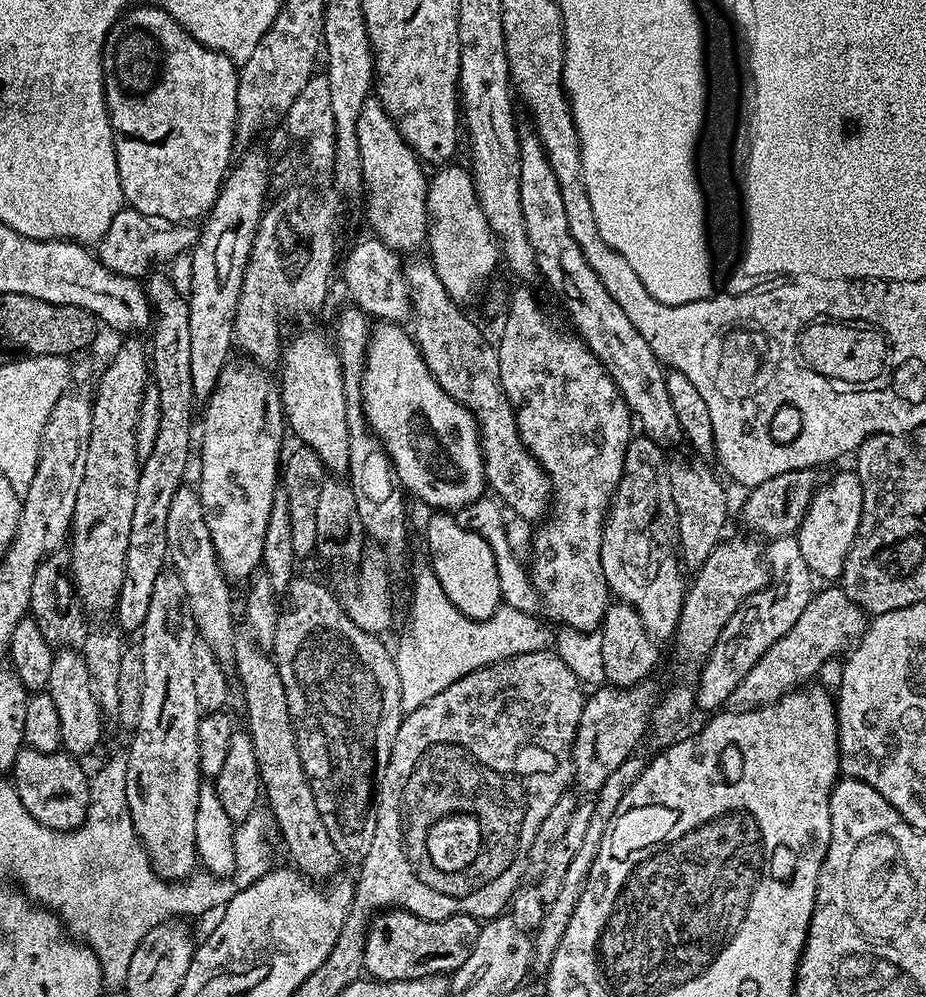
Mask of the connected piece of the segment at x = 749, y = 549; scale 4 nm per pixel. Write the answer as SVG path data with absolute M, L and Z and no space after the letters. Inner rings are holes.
M729 535L721 539L710 558L706 558L704 565L695 571L696 578L687 585L674 637L678 659L689 660L695 666L703 665L718 642L726 622L730 622L732 615L758 590L769 584L770 573L762 544L760 548L761 541L744 535Z

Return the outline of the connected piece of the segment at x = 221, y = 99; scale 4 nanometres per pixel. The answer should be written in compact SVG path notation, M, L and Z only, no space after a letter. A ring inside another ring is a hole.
M144 2L144 5L133 6L124 13L123 16L117 19L116 24L112 29L107 31L107 34L112 38L150 38L150 48L188 48L188 114L186 114L186 130L120 130L120 64L122 64L122 44L115 44L114 40L107 40L109 44L104 47L103 52L103 67L104 67L104 96L106 106L109 110L109 120L113 128L113 142L116 147L116 161L118 162L118 174L122 182L122 190L124 191L124 199L127 207L133 208L136 212L141 212L144 216L151 216L160 222L196 222L199 218L207 217L212 211L214 202L220 193L220 187L224 184L224 178L230 171L230 165L233 163L234 155L232 156L232 143L237 143L236 134L236 116L238 112L238 84L239 71L238 66L226 54L210 50L206 46L202 46L185 30L172 16L166 14L160 8L152 7L151 3Z

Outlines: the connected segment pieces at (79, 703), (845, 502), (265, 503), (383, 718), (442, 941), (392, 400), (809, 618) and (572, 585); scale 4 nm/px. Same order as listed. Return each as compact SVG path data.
M60 650L54 655L54 666L50 666L50 682L46 689L58 710L58 726L62 726L60 746L68 755L84 758L100 744L100 704L94 698L90 684L90 670L86 668L83 655L76 650Z
M855 471L840 472L829 484L821 483L812 496L808 512L799 528L794 533L798 542L798 550L802 550L802 558L806 558L806 566L813 577L824 579L824 582L839 581L842 566L846 562L846 554L858 534L858 526L862 522L862 482L858 482Z
M229 362L218 378L216 388L208 397L204 408L204 433L199 433L200 484L198 491L202 502L202 514L206 518L206 530L210 530L210 542L214 542L214 554L220 570L229 582L247 581L257 575L263 562L263 543L269 525L278 481L282 476L282 451L280 443L286 436L284 410L280 407L280 389L277 381L267 376L263 367L252 362Z
M297 575L289 584L286 596L288 605L283 605L278 626L274 634L270 652L276 662L276 669L282 678L282 686L286 686L286 706L290 706L290 718L296 731L296 745L298 754L304 763L304 773L310 782L310 790L314 794L314 802L318 802L318 814L322 814L322 823L326 826L326 831L330 834L330 842L334 842L334 850L338 850L341 861L345 865L359 866L370 854L370 841L374 838L374 826L376 818L374 815L374 773L378 766L382 766L390 758L390 750L394 746L394 738L398 734L398 726L402 719L402 694L400 693L400 679L396 669L396 661L393 653L388 652L388 648L383 644L379 635L371 632L364 632L344 612L344 605L324 584L319 584L316 580L311 580L308 576Z
M384 910L372 917L368 926L368 937L364 946L364 972L371 979L421 980L427 976L451 974L470 958L474 942L478 942L482 924L474 916L451 916L445 920L423 920L403 910Z
M380 322L371 329L368 338L368 355L364 358L364 376L360 380L360 399L364 406L364 419L368 421L368 426L371 428L372 433L383 442L384 449L387 450L388 457L392 460L392 471L396 473L400 487L404 489L409 497L417 496L422 503L429 504L429 509L432 510L455 510L463 508L464 505L479 500L486 492L484 459L481 451L474 450L474 452L467 452L468 423L471 425L474 419L463 405L455 401L450 394L444 392L438 383L435 382L427 368L426 362L420 355L419 346L417 346L413 337L405 329L404 333L400 328L403 327L396 322Z
M824 586L824 589L813 595L812 601L802 610L798 622L758 658L758 662L738 682L734 694L730 694L728 704L733 709L760 708L765 704L772 704L782 699L789 692L807 685L808 680L831 656L836 656L844 647L849 647L848 639L851 636L863 637L866 631L866 613L850 598L846 598L844 589L839 586Z
M516 286L510 292L510 299L507 303L506 315L503 317L504 329L500 332L500 342L495 345L498 356L498 367L501 370L501 388L505 398L513 408L513 414L517 420L517 434L520 436L524 448L541 465L551 480L551 507L546 519L535 529L532 537L532 568L530 564L530 584L540 595L540 604L544 607L544 612L549 616L549 621L557 620L560 626L572 628L576 632L594 632L604 623L604 615L610 603L610 593L606 574L602 574L602 558L600 550L602 548L602 534L604 533L604 518L608 515L608 506L612 495L616 493L616 488L620 485L621 478L624 477L624 455L628 449L634 435L634 417L626 406L618 386L606 374L604 367L594 358L594 354L584 345L584 341L576 334L567 336L564 332L559 332L554 325L548 321L546 313L540 309L540 304L536 301L536 296L531 287Z

